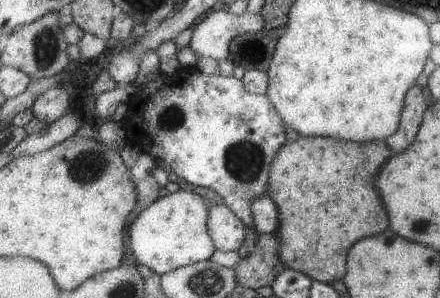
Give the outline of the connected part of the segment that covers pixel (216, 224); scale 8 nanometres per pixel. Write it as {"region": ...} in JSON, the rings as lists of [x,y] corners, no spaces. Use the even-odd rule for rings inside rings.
{"region":[[[225,203],[211,205],[208,227],[220,251],[237,251],[247,236],[248,226]]]}

